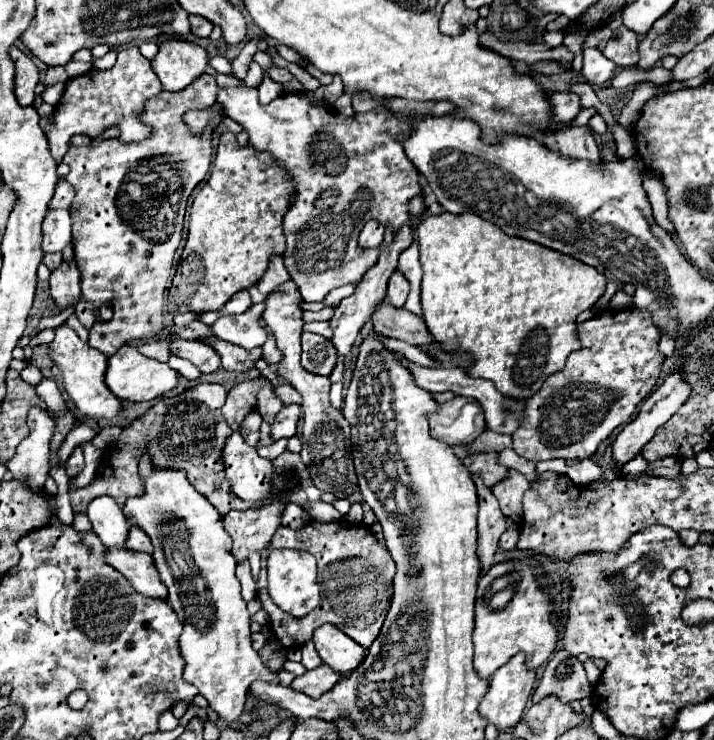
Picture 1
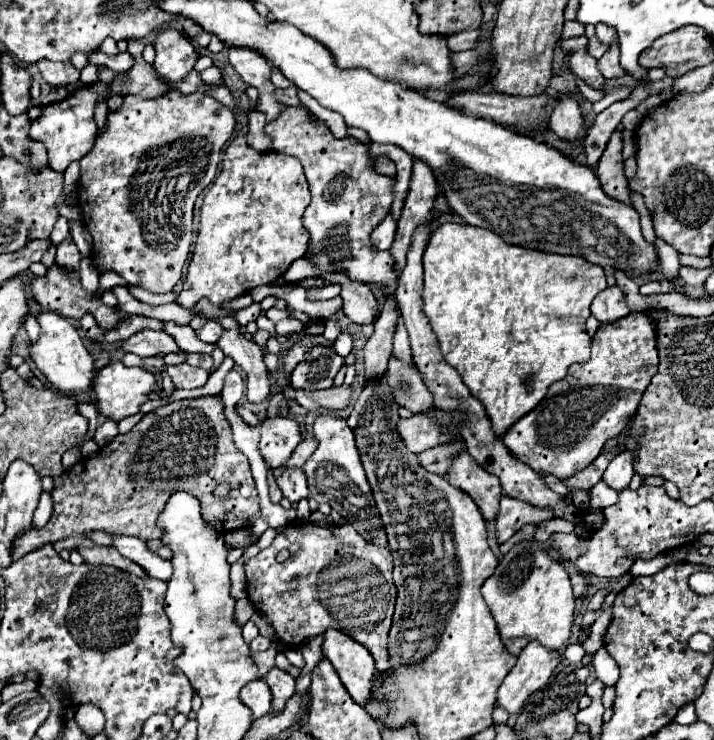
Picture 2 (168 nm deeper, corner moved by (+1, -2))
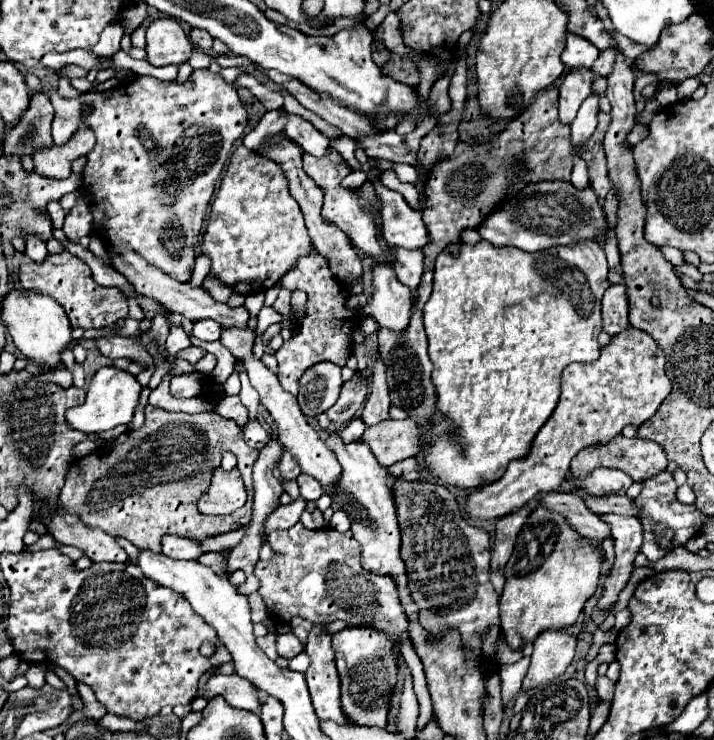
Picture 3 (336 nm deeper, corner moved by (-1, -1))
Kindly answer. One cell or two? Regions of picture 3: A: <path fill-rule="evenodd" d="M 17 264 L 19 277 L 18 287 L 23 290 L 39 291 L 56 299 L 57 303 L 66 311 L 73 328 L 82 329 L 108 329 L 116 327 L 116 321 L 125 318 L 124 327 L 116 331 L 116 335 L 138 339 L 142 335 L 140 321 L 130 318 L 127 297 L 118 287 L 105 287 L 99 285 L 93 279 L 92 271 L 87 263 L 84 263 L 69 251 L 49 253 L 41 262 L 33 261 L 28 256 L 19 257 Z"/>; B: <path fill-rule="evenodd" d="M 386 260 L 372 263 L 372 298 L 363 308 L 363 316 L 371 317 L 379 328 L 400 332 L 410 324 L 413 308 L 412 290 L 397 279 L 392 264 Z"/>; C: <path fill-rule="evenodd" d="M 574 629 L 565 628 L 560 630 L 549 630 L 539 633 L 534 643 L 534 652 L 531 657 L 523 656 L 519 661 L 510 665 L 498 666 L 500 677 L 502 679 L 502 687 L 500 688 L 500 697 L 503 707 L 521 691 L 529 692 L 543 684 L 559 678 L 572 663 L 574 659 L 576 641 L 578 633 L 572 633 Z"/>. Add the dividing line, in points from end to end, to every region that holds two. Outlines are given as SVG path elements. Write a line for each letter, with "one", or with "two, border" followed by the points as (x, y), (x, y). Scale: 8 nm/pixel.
A: one
B: one
C: two, border (531, 657), (529, 667), (520, 686), (523, 690)

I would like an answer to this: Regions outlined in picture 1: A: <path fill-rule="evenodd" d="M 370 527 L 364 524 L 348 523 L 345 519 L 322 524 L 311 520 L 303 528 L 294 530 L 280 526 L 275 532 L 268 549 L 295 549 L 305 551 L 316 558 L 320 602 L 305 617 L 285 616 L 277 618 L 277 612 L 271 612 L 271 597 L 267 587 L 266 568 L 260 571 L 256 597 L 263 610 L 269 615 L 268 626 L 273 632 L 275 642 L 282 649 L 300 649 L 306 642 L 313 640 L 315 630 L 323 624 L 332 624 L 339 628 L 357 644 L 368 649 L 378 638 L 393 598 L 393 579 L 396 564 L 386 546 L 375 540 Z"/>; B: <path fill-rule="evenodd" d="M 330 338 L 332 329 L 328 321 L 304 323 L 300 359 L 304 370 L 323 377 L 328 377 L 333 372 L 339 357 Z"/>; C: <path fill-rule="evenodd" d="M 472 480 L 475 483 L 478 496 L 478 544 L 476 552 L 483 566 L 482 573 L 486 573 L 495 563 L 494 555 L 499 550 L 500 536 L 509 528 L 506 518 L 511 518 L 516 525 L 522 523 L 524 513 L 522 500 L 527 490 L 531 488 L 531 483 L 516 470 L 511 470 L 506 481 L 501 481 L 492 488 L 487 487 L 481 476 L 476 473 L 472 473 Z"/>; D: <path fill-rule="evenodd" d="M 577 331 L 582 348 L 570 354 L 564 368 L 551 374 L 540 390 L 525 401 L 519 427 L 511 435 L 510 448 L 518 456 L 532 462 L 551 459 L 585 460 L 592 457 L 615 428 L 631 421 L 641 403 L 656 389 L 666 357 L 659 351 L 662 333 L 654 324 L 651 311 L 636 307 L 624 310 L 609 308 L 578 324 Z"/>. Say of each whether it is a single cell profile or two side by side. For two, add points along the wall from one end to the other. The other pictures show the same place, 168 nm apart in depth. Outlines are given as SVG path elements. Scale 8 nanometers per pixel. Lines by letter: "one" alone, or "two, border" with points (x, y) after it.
A: one
B: two, border (304, 331), (319, 333), (329, 339)
C: two, border (492, 488), (491, 491), (498, 502), (499, 509), (506, 517)
D: one

